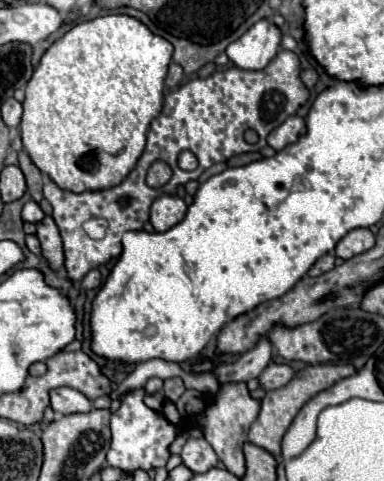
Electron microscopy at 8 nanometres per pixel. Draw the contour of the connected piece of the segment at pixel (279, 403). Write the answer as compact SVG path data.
M317 364L317 366L303 368L301 372L297 372L297 376L287 386L283 386L279 390L271 390L271 392L265 394L265 398L261 400L261 412L259 412L257 420L253 422L253 426L251 426L249 440L255 446L261 446L261 448L269 450L281 462L281 438L287 432L287 428L291 426L291 422L297 416L297 412L303 408L303 404L309 402L321 390L331 388L335 382L339 382L343 378L349 378L355 372L357 372L357 368L351 366L351 364L343 364L343 366L337 366L337 364Z

